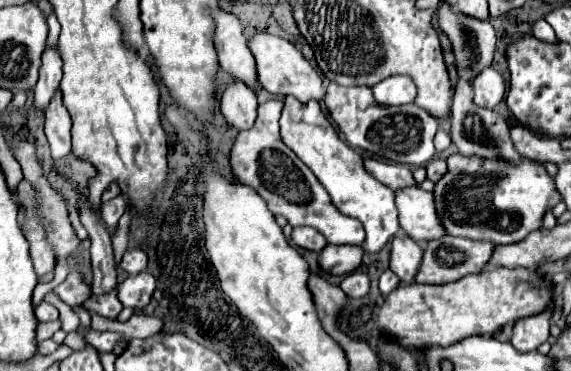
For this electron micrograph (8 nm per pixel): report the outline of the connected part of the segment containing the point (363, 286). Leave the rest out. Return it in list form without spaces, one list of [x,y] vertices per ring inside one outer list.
[[[350,273],[350,275],[346,275],[344,281],[340,283],[340,289],[342,289],[348,297],[352,297],[352,299],[364,297],[364,295],[368,293],[368,289],[370,289],[370,279],[368,279],[366,273]]]

